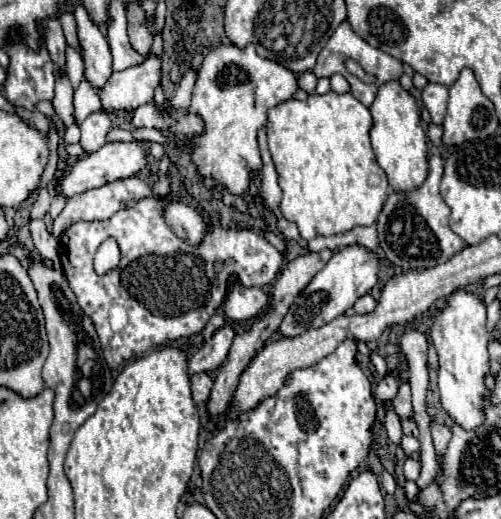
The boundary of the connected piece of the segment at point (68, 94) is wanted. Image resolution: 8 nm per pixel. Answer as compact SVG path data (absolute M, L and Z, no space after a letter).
M65 76L57 78L53 106L55 106L57 116L63 120L65 128L69 128L73 124L73 86L71 86L69 78L65 78Z

